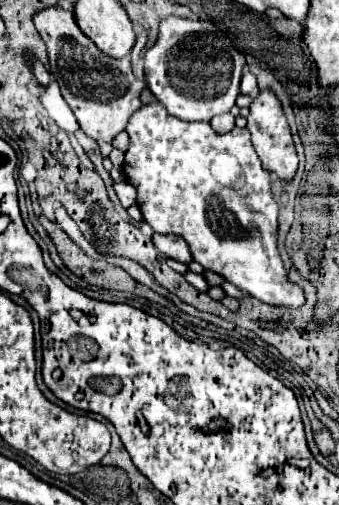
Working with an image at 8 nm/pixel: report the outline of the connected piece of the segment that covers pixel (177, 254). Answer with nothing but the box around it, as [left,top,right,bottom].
[152,234,192,264]

